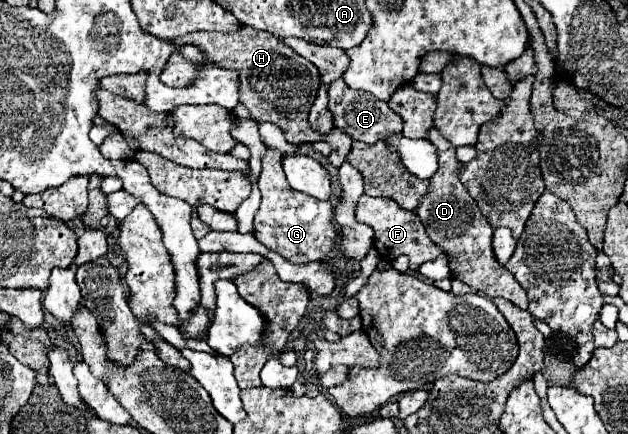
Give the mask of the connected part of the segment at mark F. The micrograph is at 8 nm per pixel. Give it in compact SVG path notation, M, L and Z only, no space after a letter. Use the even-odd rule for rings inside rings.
M363 193L357 203L357 221L369 225L375 231L373 243L385 261L393 261L397 255L409 255L409 269L417 271L425 261L439 257L437 245L427 237L423 223L413 215L413 211L399 207L387 197L369 197Z

